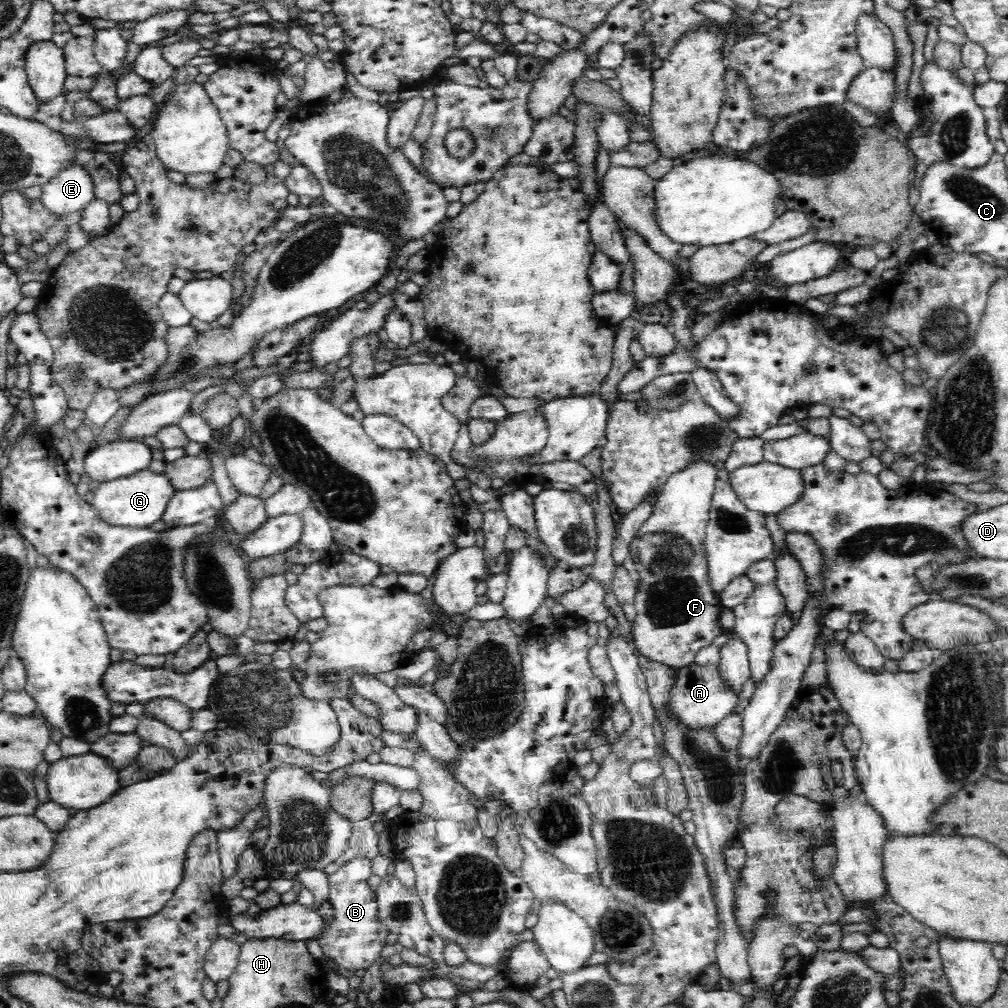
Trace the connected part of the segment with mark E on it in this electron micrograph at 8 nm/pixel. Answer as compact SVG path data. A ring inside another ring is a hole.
M73 159L41 185L40 201L52 215L66 218L73 212L85 211L86 206L95 200L93 188L91 175Z

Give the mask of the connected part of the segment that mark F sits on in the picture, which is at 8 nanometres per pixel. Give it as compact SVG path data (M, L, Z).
M694 459L670 474L654 502L652 514L640 526L630 546L631 558L640 574L638 593L634 601L638 615L632 626L635 650L652 662L664 662L676 669L694 663L696 650L712 645L712 640L723 633L720 618L724 606L721 598L712 591L704 545L714 482L718 480L716 472L714 463L707 459Z

